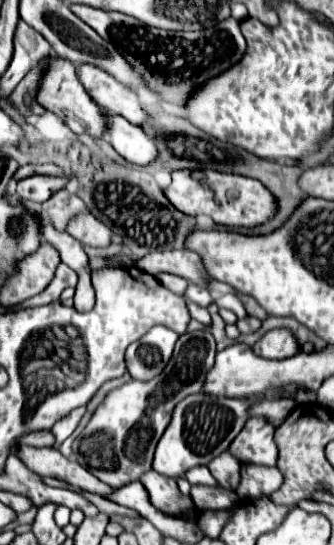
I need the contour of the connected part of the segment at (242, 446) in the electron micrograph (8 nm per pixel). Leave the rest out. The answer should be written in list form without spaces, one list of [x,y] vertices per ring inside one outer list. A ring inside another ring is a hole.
[[[262,417],[248,419],[244,429],[232,441],[228,451],[240,463],[274,467],[278,461],[278,447],[274,443],[274,427]]]

